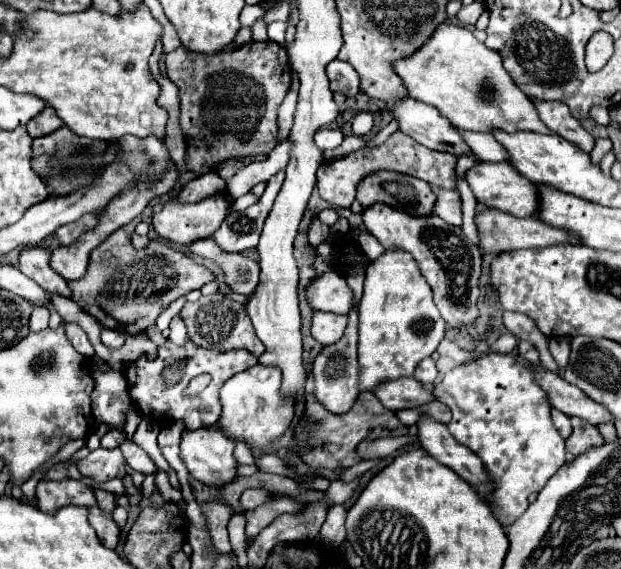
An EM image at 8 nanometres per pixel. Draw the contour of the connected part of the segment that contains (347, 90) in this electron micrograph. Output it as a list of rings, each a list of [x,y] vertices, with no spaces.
[[[334,59],[328,65],[328,79],[332,91],[342,91],[348,97],[354,97],[360,91],[360,77],[358,73],[344,61]]]

